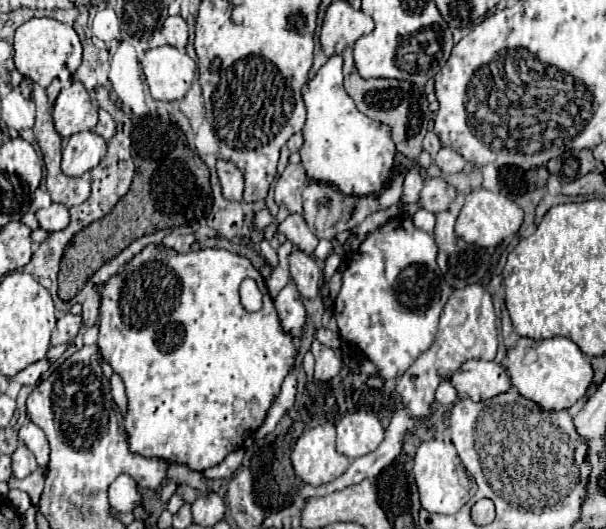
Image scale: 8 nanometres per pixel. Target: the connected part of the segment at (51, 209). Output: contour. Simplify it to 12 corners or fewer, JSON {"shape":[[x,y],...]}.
{"shape":[[50,204],[36,212],[46,232],[64,230],[70,212],[62,204]]}

